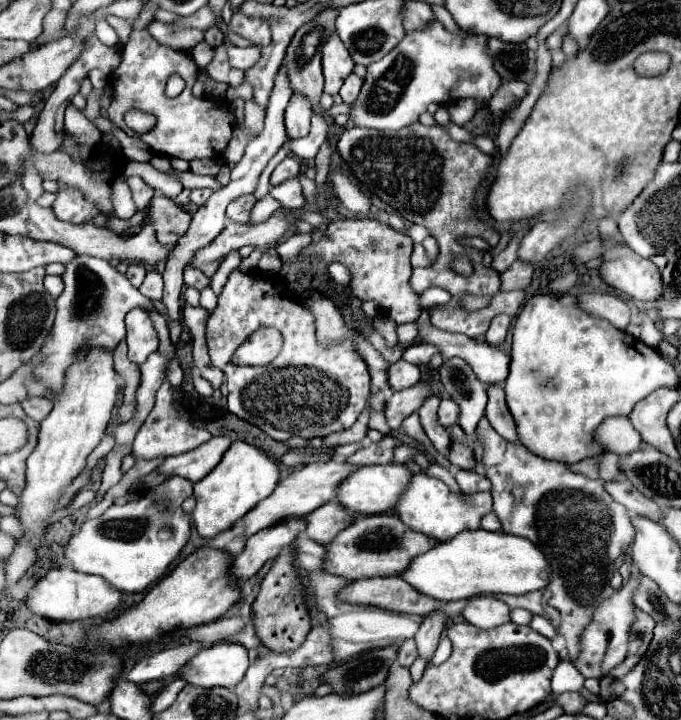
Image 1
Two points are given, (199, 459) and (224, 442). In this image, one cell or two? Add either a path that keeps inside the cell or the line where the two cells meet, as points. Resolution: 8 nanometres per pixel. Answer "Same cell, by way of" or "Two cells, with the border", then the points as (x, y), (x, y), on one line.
Same cell, by way of (211, 450)

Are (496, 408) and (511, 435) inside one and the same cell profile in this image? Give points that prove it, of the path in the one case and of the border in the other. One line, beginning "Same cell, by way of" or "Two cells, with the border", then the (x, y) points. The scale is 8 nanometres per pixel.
Same cell, by way of (497, 422)

